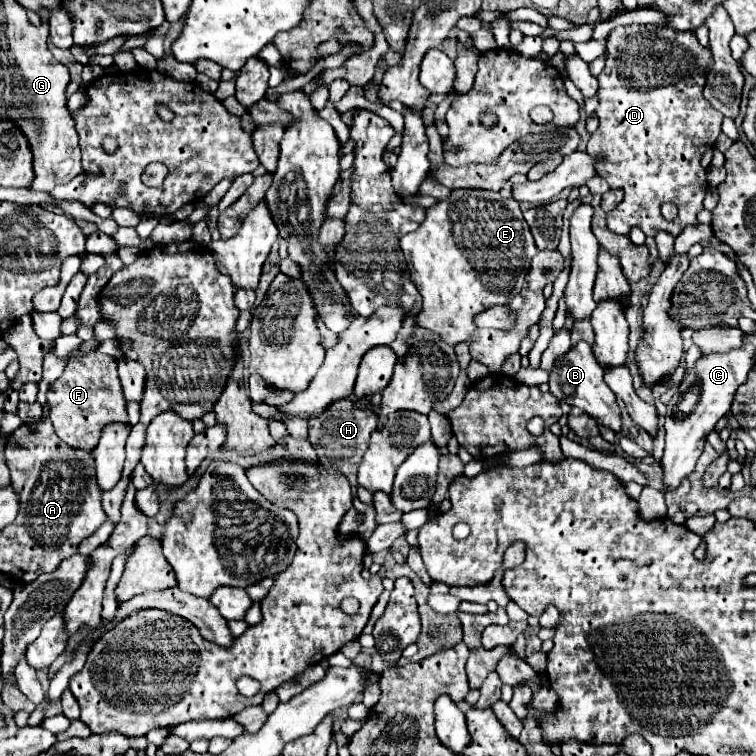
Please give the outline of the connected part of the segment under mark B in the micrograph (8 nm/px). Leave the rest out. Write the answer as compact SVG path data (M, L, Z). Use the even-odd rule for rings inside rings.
M579 341L563 357L555 359L555 363L549 371L549 391L553 397L557 397L561 401L575 405L579 409L585 409L589 415L593 415L599 421L599 425L607 425L615 433L621 431L621 417L619 417L619 407L615 403L615 395L611 393L609 385L605 383L603 367L595 361L595 355L593 355L589 343Z

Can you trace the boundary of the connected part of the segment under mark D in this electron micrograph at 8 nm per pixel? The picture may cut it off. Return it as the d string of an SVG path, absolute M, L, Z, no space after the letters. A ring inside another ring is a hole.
M629 25L629 27L617 27L617 29L611 31L611 35L607 37L607 53L609 53L607 65L605 65L605 69L603 69L603 71L599 73L599 77L597 77L597 79L599 79L599 91L597 91L597 95L599 95L599 107L597 107L599 127L597 127L595 133L591 133L591 139L589 139L589 143L587 143L587 151L589 151L591 155L603 153L603 155L607 157L607 161L599 165L599 177L603 177L603 179L609 183L609 187L613 187L613 189L621 187L621 189L625 191L623 201L621 201L611 213L607 213L607 227L609 227L611 231L623 233L623 235L627 235L631 227L641 227L647 237L653 237L653 235L655 235L657 231L661 231L661 229L663 229L663 231L669 231L669 233L673 233L673 235L679 235L687 225L697 225L697 213L703 209L703 197L705 197L707 187L709 187L709 185L707 185L707 171L705 171L705 167L701 165L701 155L703 155L709 147L713 147L715 141L717 141L717 137L721 135L723 115L721 115L717 109L713 109L709 101L703 99L705 73L711 69L711 61L713 61L711 51L709 51L707 47L699 45L699 41L697 41L697 37L695 37L693 31L691 31L691 33L675 33L675 31L671 31L671 29L663 29L661 25ZM641 71L665 71L665 75L657 74L653 77L647 77L644 73L641 73ZM665 201L675 203L677 209L679 209L679 215L677 215L673 221L665 221L665 217L661 215L661 205L663 205Z

